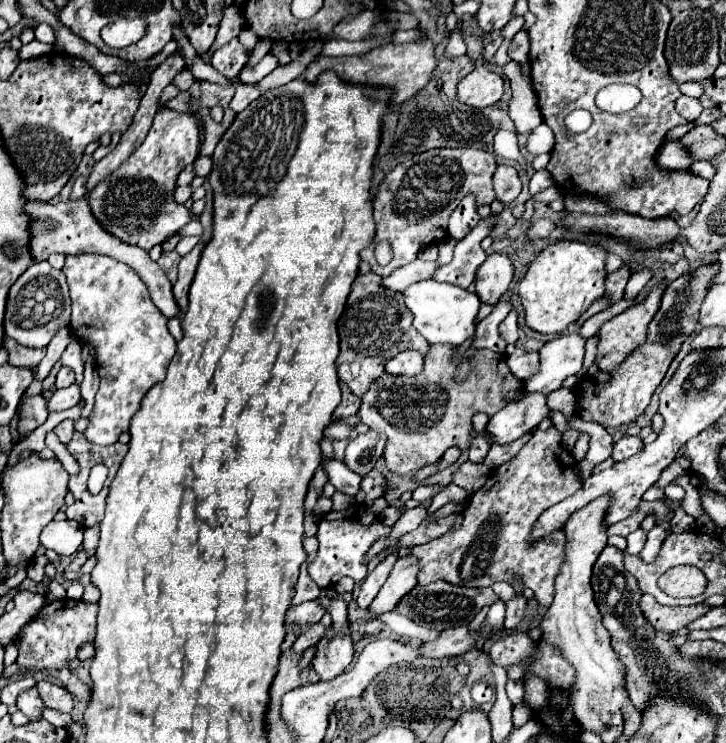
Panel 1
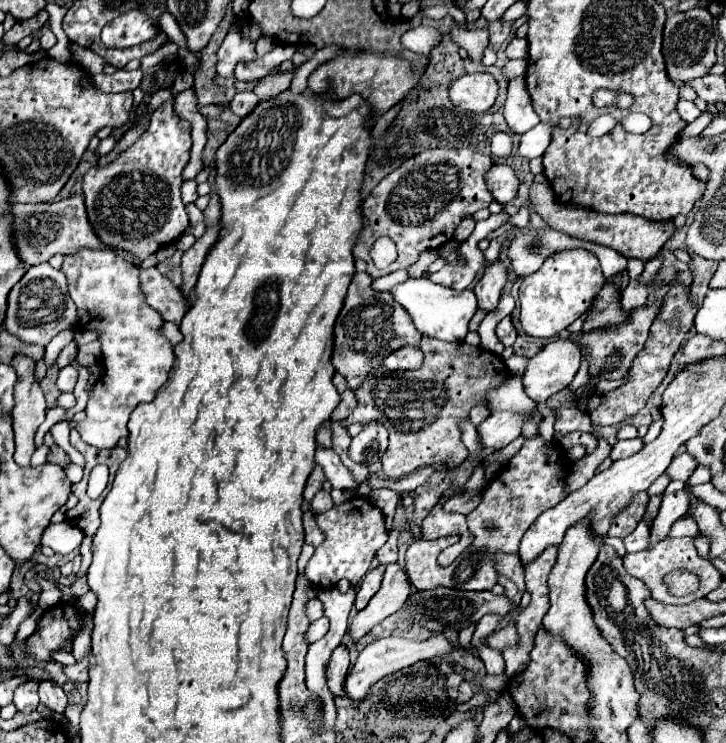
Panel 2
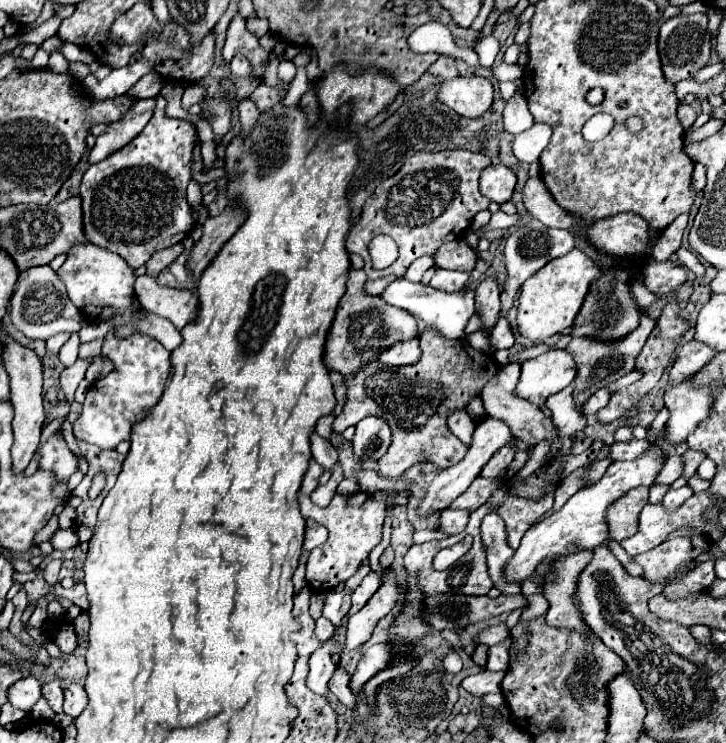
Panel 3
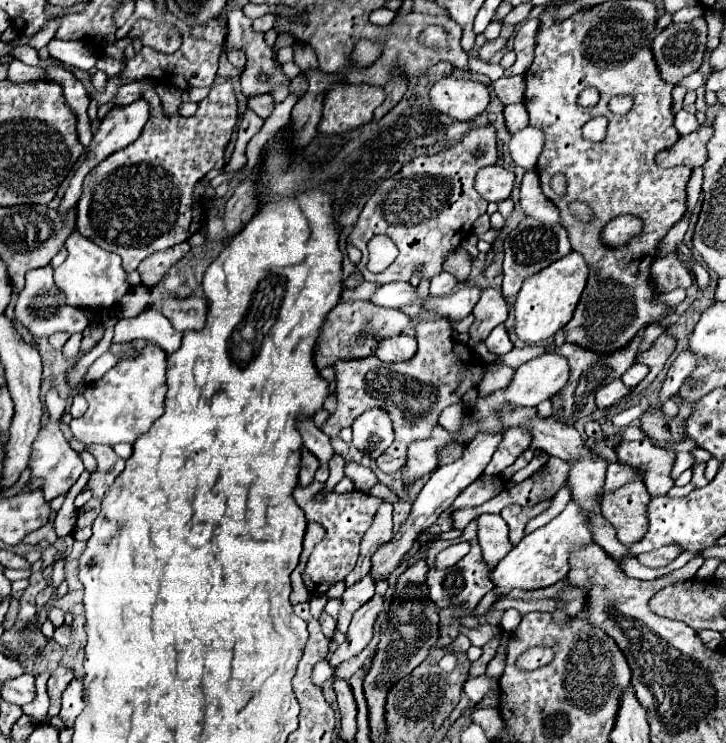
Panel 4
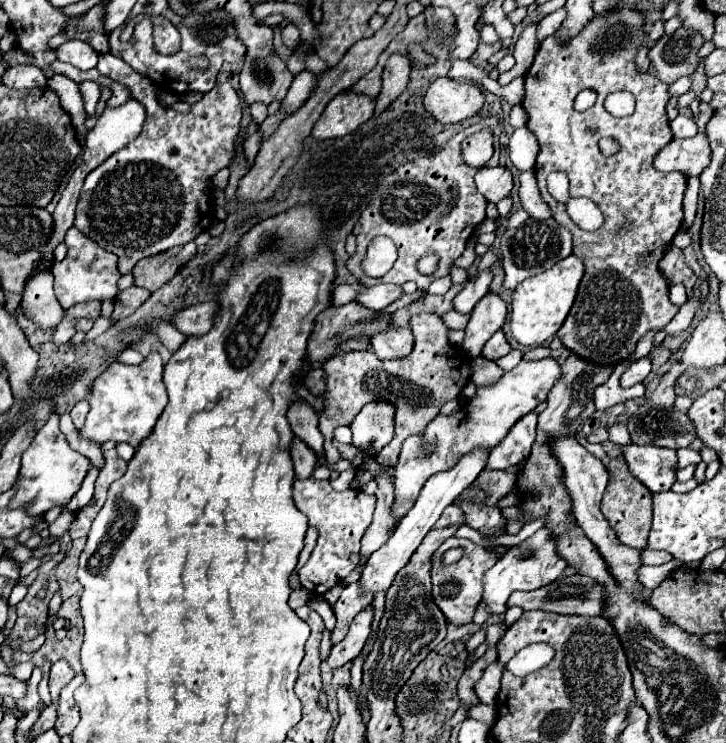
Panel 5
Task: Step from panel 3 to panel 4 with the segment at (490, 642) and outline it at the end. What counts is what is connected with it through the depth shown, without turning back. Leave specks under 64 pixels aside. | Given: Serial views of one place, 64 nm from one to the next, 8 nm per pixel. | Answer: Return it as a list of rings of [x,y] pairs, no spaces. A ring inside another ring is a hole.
[[[482,624],[482,626],[474,628],[474,630],[464,630],[464,632],[466,632],[466,636],[470,638],[472,646],[484,646],[486,642],[490,642],[490,640],[494,640],[494,638],[500,636],[500,626]]]

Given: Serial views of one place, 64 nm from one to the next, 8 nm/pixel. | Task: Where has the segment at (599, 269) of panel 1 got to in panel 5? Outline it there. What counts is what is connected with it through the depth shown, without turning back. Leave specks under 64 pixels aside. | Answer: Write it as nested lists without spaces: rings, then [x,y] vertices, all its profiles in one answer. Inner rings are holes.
[[[570,254],[568,258],[564,258],[558,264],[554,264],[550,270],[526,278],[514,290],[510,324],[512,324],[514,338],[522,346],[526,346],[526,348],[538,346],[538,344],[546,342],[548,338],[556,336],[556,332],[564,324],[564,320],[566,320],[574,300],[576,300],[576,292],[578,292],[582,276],[584,276],[584,262],[578,256]]]

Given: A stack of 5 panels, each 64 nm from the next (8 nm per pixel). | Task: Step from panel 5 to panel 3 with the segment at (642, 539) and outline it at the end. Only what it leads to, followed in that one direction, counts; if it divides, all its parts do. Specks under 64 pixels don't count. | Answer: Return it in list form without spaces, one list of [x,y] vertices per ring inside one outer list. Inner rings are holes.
[[[634,488],[628,492],[628,496],[616,500],[612,508],[608,508],[608,526],[610,536],[616,542],[622,542],[624,538],[636,534],[638,530],[638,514],[648,504],[648,488]]]

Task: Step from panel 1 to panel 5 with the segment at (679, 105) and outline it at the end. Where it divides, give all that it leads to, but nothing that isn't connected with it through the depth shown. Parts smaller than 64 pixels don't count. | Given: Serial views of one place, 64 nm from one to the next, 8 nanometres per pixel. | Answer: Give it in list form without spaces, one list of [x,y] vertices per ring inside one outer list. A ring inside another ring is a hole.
[[[678,114],[670,122],[670,128],[672,128],[672,132],[674,132],[676,138],[688,138],[688,136],[694,136],[698,132],[694,118],[692,116],[684,116],[684,114]]]

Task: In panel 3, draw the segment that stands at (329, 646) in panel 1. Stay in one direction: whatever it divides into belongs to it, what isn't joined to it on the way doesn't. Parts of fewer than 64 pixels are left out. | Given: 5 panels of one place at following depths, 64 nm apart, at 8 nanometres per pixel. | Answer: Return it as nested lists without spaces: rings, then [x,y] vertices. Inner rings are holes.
[[[338,666],[338,668],[334,670],[330,682],[328,682],[328,688],[330,688],[330,692],[332,692],[342,704],[346,704],[348,708],[352,708],[354,702],[356,702],[356,696],[354,696],[352,690],[348,688],[348,680],[350,680],[348,672],[346,672],[342,666]]]

